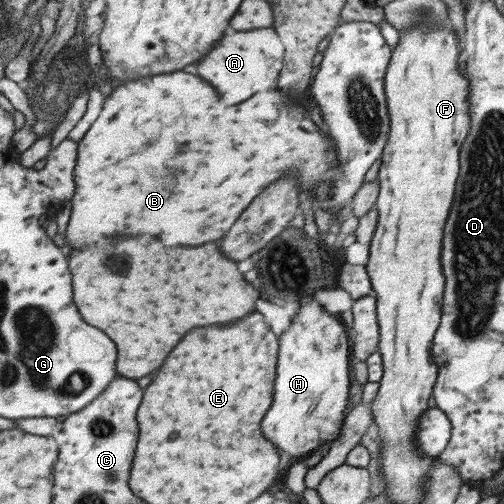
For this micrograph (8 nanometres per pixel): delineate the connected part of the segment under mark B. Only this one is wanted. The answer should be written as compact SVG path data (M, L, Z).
M188 70L184 72L173 72L168 74L157 74L154 76L140 77L133 81L126 81L123 85L117 86L110 96L103 96L104 104L98 118L92 123L84 138L78 142L77 163L74 169L75 193L71 198L72 214L64 235L66 245L64 251L70 252L72 249L82 250L86 246L92 246L94 242L100 240L100 236L122 236L122 234L132 234L132 236L140 236L140 234L152 234L156 238L160 238L164 242L164 246L200 246L206 242L214 242L218 238L222 238L230 226L238 220L238 216L248 208L248 204L264 190L268 188L272 182L280 180L282 176L290 176L290 168L294 166L294 176L300 180L302 186L302 194L312 194L313 205L320 210L327 210L331 206L331 192L333 191L334 176L338 174L338 158L332 146L333 140L322 132L306 114L304 106L300 106L298 102L290 100L284 92L280 90L268 90L268 92L260 92L254 94L254 98L246 100L238 106L226 106L220 104L218 98L208 96L208 82L204 82L198 76L188 74Z

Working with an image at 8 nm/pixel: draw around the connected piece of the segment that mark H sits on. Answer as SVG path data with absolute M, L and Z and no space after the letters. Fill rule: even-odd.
M312 296L300 297L300 309L296 318L290 322L290 328L280 336L280 354L274 386L274 402L262 420L262 434L274 442L274 446L287 452L294 461L308 457L324 444L336 442L340 437L340 428L345 421L350 398L351 358L348 336L339 316L332 316L314 300Z

